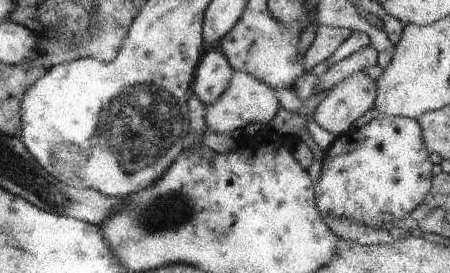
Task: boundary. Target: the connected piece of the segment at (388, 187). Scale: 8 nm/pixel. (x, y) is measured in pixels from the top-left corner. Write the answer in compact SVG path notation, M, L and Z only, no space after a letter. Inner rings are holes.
M380 115L360 128L351 128L340 134L324 151L319 179L314 182L315 202L319 214L343 218L369 226L379 227L382 222L398 222L410 218L410 213L423 204L432 187L430 152L422 137L419 121L409 117Z

